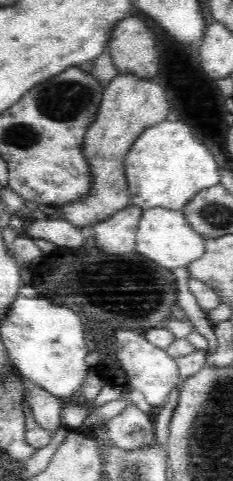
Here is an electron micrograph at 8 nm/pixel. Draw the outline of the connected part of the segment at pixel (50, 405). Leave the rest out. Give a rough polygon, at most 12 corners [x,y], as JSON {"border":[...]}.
{"border":[[24,378],[24,400],[47,431],[64,426],[62,399]]}

